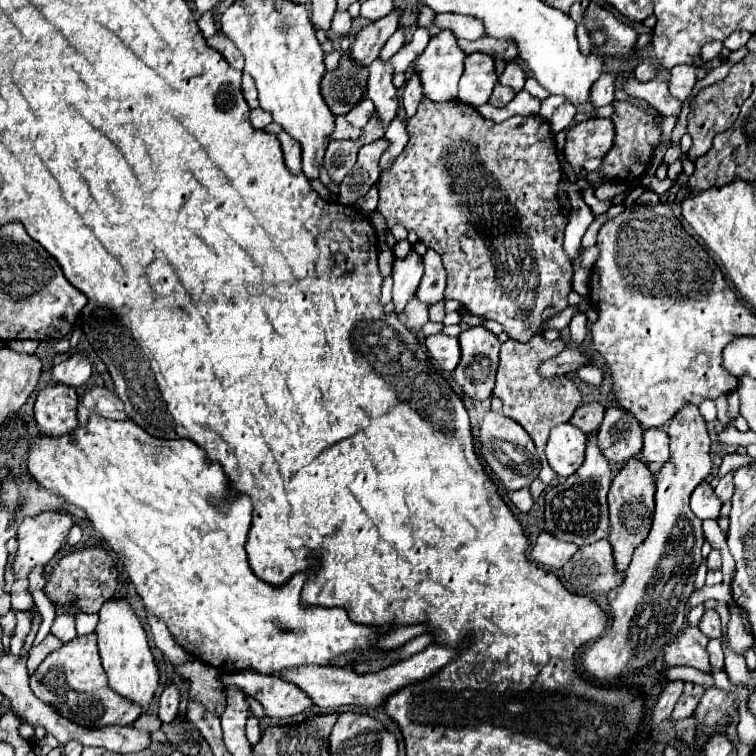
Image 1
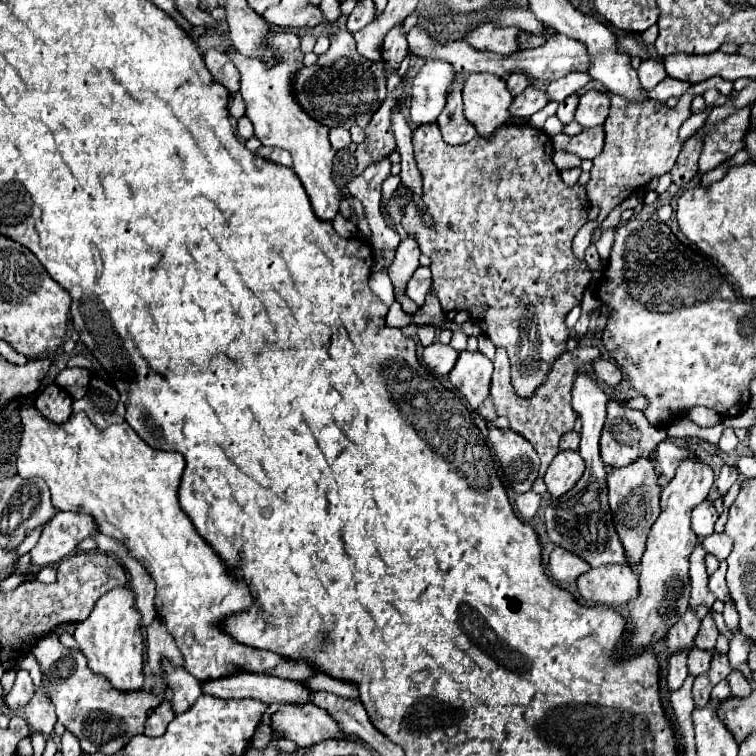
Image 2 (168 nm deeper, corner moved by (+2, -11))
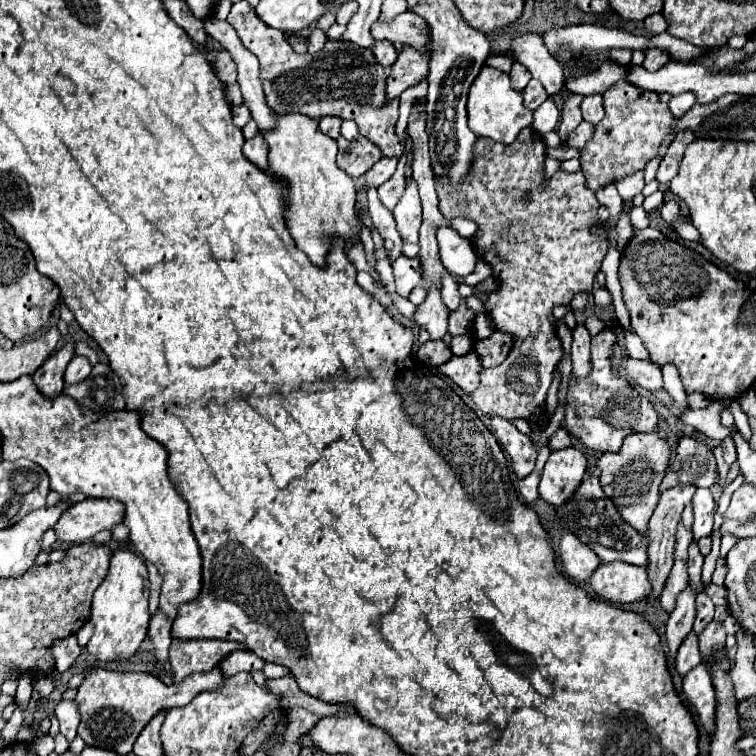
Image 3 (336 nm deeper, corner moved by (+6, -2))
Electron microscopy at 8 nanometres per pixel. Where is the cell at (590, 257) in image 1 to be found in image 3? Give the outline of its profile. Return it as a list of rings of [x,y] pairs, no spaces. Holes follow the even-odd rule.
[[[607,185],[607,187],[601,187],[597,191],[597,199],[599,203],[603,203],[607,209],[609,209],[609,219],[607,223],[611,223],[615,219],[615,215],[619,215],[623,211],[623,199],[621,195],[615,191],[613,185]]]

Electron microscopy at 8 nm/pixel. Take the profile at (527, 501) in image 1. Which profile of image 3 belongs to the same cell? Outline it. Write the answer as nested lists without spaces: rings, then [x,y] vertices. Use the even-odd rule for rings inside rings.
[[[531,473],[531,475],[527,475],[525,479],[519,481],[519,495],[525,503],[531,503],[539,497],[537,485],[539,485],[539,475],[537,473]]]

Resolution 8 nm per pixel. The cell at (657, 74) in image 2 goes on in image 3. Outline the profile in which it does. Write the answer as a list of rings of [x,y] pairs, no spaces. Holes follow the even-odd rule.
[[[647,51],[647,53],[645,53],[643,67],[647,67],[647,71],[657,71],[657,69],[661,69],[665,63],[669,63],[669,59],[667,59],[667,55],[663,55],[663,51]]]

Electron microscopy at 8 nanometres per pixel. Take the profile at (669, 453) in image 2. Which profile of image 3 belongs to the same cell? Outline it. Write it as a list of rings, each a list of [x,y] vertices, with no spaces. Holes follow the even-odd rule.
[[[681,437],[669,465],[679,475],[679,483],[711,487],[717,479],[717,465],[711,449],[691,437]]]

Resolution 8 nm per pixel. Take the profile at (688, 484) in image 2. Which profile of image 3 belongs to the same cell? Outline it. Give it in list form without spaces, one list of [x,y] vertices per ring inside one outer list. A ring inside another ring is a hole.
[[[691,483],[689,485],[677,485],[673,489],[667,489],[661,493],[661,499],[659,499],[659,505],[657,509],[653,511],[651,515],[651,521],[649,521],[649,529],[647,529],[647,557],[649,557],[649,563],[647,563],[647,575],[649,575],[649,583],[653,587],[653,591],[645,597],[647,603],[651,601],[657,601],[665,583],[667,583],[667,577],[669,577],[669,571],[673,567],[673,553],[675,553],[675,539],[677,539],[677,525],[681,523],[681,513],[685,509],[685,505],[691,503],[693,495],[695,495],[695,489]]]

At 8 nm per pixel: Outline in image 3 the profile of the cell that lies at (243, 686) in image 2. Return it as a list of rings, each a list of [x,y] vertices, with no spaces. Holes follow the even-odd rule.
[[[103,667],[91,669],[77,687],[75,695],[75,705],[81,715],[77,735],[85,741],[85,745],[111,749],[119,755],[127,755],[131,753],[139,731],[157,711],[187,705],[195,695],[203,691],[217,691],[225,685],[225,679],[227,677],[223,675],[221,667],[215,667],[203,675],[189,675],[181,685],[165,685],[159,677],[151,673],[123,673]]]

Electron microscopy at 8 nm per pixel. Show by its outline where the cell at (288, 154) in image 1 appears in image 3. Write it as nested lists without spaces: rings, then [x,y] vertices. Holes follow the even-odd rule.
[[[255,135],[253,139],[245,141],[245,145],[243,145],[243,155],[245,155],[251,163],[255,163],[257,167],[269,171],[269,147],[267,147],[267,143],[263,143],[263,137],[261,137],[261,135]]]

